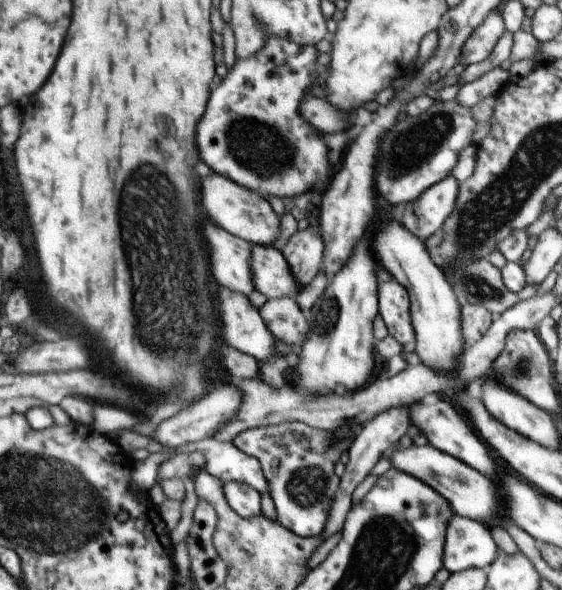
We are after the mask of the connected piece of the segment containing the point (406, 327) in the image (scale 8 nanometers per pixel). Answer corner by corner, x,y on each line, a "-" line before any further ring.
393,279
380,285
380,317
387,334
399,345
416,341
412,325
411,295

